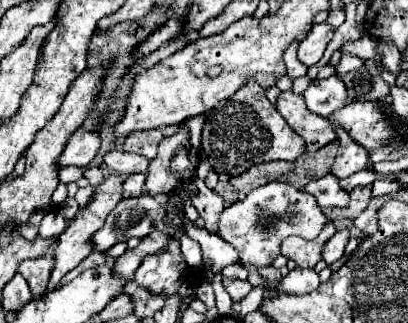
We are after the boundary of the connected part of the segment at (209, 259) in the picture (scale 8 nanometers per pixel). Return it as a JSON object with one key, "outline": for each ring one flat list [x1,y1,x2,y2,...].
{"outline":[[185,218,183,222,183,230,191,240,199,242,203,252,203,266,209,268,213,274,219,274,225,266,239,262,239,254,231,244,227,244,217,234,211,234,209,230,195,226,189,218]]}

